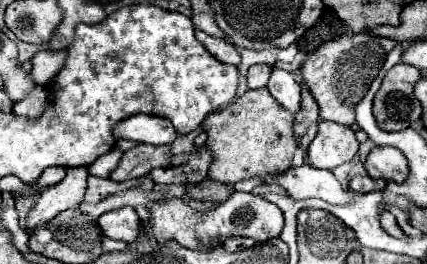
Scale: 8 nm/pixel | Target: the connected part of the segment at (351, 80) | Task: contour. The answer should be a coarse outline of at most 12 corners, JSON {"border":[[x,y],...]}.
{"border":[[370,33],[322,43],[304,83],[326,121],[354,107],[396,41]]}

